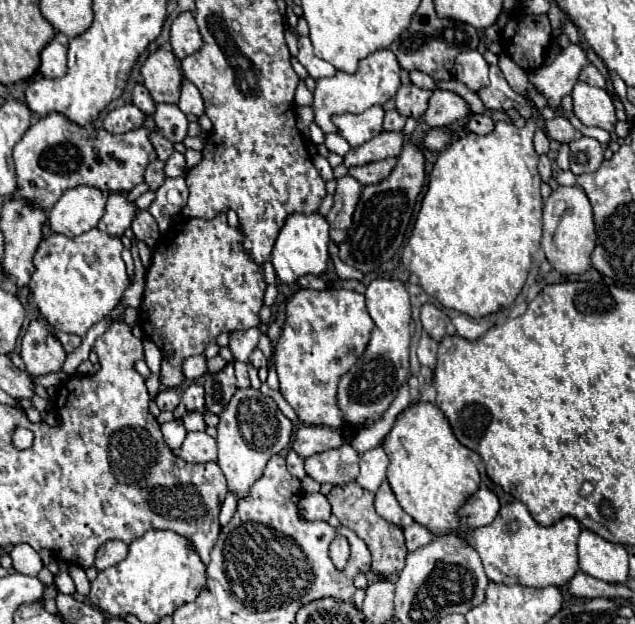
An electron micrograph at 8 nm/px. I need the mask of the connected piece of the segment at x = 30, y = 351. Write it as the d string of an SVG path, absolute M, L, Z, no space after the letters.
M31 321L29 329L21 341L21 357L25 361L27 373L41 377L55 373L63 367L65 351L53 335L53 327L45 321Z

